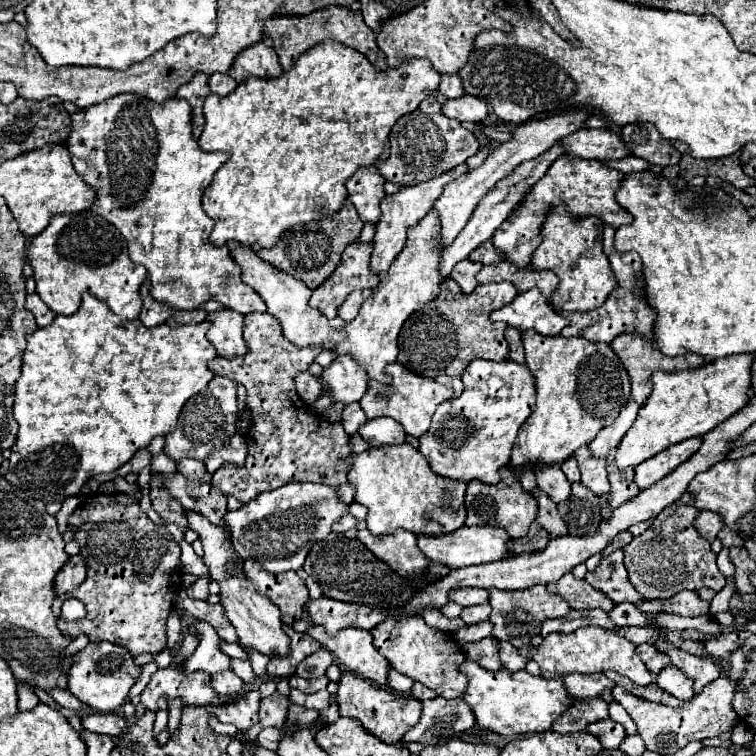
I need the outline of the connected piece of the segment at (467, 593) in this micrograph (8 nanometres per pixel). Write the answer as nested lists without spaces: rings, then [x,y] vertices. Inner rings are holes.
[[[466,587],[462,591],[450,591],[450,601],[462,605],[462,607],[470,607],[470,605],[482,605],[488,603],[488,591],[486,589],[474,589],[474,587]]]

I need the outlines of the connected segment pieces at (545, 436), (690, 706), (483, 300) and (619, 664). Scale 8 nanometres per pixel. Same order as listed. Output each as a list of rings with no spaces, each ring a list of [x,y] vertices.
[[[524,331],[522,343],[526,349],[526,365],[536,377],[536,409],[530,419],[522,425],[516,445],[512,449],[512,467],[522,465],[560,465],[578,447],[590,443],[600,429],[618,417],[618,411],[630,401],[630,377],[622,367],[618,355],[608,343],[592,343],[584,337],[544,337],[536,331]]]
[[[722,675],[722,677],[714,679],[712,683],[708,683],[700,693],[696,693],[688,703],[684,703],[680,707],[666,707],[666,705],[644,701],[640,697],[634,697],[620,685],[616,685],[612,689],[612,697],[628,711],[628,715],[636,723],[638,735],[644,739],[646,749],[656,751],[660,755],[674,755],[678,749],[686,747],[690,741],[718,737],[722,733],[730,731],[738,723],[738,715],[732,707],[734,689],[736,689],[736,683]]]
[[[446,279],[438,297],[406,319],[398,335],[398,363],[416,375],[434,379],[438,375],[460,377],[472,359],[504,361],[508,357],[508,343],[504,339],[506,323],[494,323],[490,313],[508,305],[516,295],[518,289],[510,281],[478,285],[470,295],[464,295],[452,279]]]
[[[584,627],[574,633],[550,633],[544,637],[544,641],[530,651],[530,657],[540,665],[542,677],[554,679],[564,673],[596,673],[596,671],[616,671],[636,685],[650,685],[654,681],[652,673],[646,669],[642,659],[636,655],[636,645],[630,643],[624,637],[618,637],[616,633],[610,633],[606,629],[598,627]]]

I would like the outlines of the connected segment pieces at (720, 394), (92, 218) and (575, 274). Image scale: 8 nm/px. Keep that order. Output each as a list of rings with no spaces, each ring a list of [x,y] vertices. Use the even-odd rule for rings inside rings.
[[[738,353],[718,361],[704,363],[694,371],[656,371],[654,391],[640,407],[634,425],[618,445],[616,465],[620,469],[636,467],[662,449],[690,437],[702,437],[724,419],[738,413],[750,401],[750,367],[754,353]]]
[[[92,211],[52,217],[48,227],[32,239],[28,263],[34,271],[36,293],[58,315],[74,315],[84,291],[106,301],[122,319],[136,319],[140,315],[140,285],[144,283],[146,269],[130,261],[126,239],[122,239],[118,229]]]
[[[554,207],[554,211],[550,211],[550,215],[546,217],[546,223],[542,227],[544,239],[532,255],[532,267],[534,269],[550,269],[558,275],[560,283],[558,283],[556,291],[550,295],[554,309],[558,309],[558,311],[590,311],[590,309],[596,309],[618,287],[618,281],[616,281],[614,271],[610,267],[610,261],[602,249],[602,241],[598,241],[598,237],[602,235],[602,229],[604,229],[604,223],[598,217],[572,219],[564,207]]]

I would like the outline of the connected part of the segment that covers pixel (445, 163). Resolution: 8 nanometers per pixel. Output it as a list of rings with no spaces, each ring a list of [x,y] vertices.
[[[414,111],[398,119],[398,123],[390,131],[390,157],[386,161],[378,161],[376,169],[386,181],[398,185],[418,185],[426,179],[434,179],[452,167],[464,163],[470,155],[480,149],[478,139],[464,129],[456,119],[450,119],[442,113],[424,115],[422,111]]]

